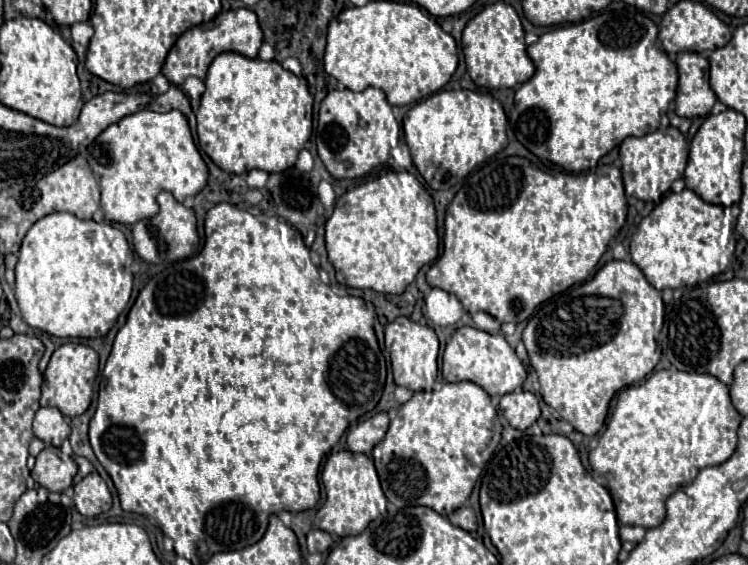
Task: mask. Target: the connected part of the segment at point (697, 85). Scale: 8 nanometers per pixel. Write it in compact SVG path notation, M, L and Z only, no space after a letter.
M683 51L677 55L679 85L675 95L675 113L679 117L705 117L717 97L709 87L709 61L699 53Z

